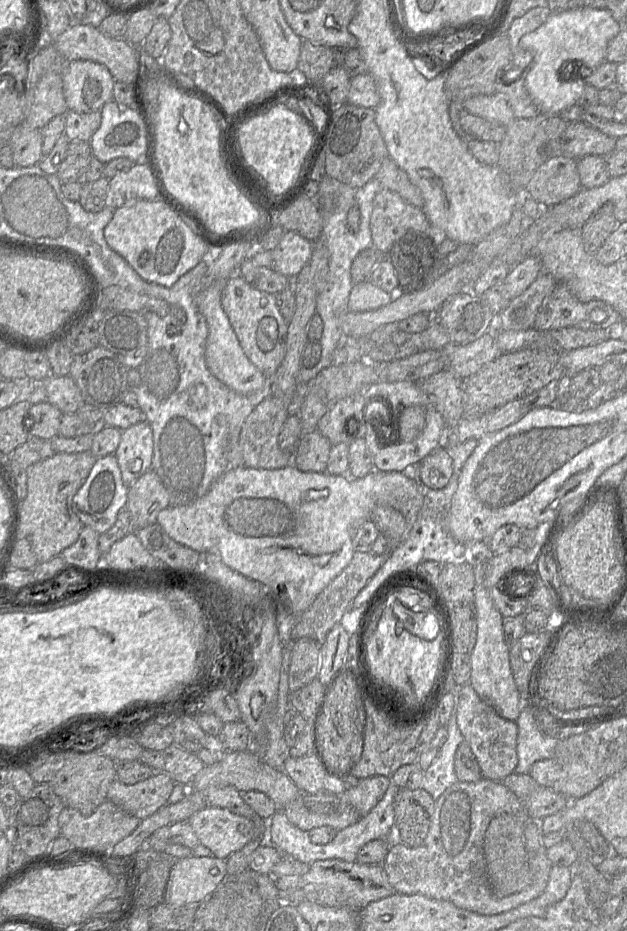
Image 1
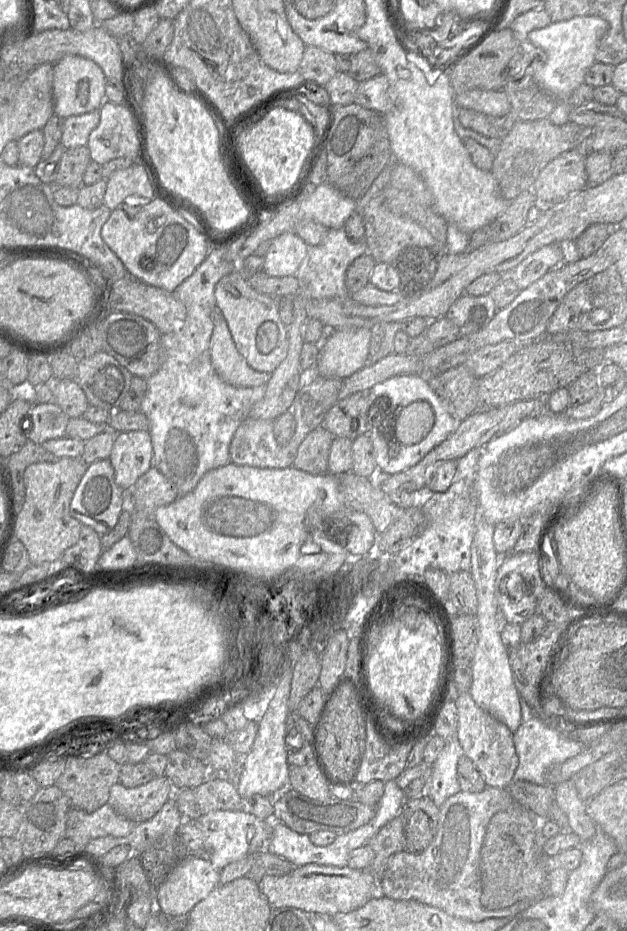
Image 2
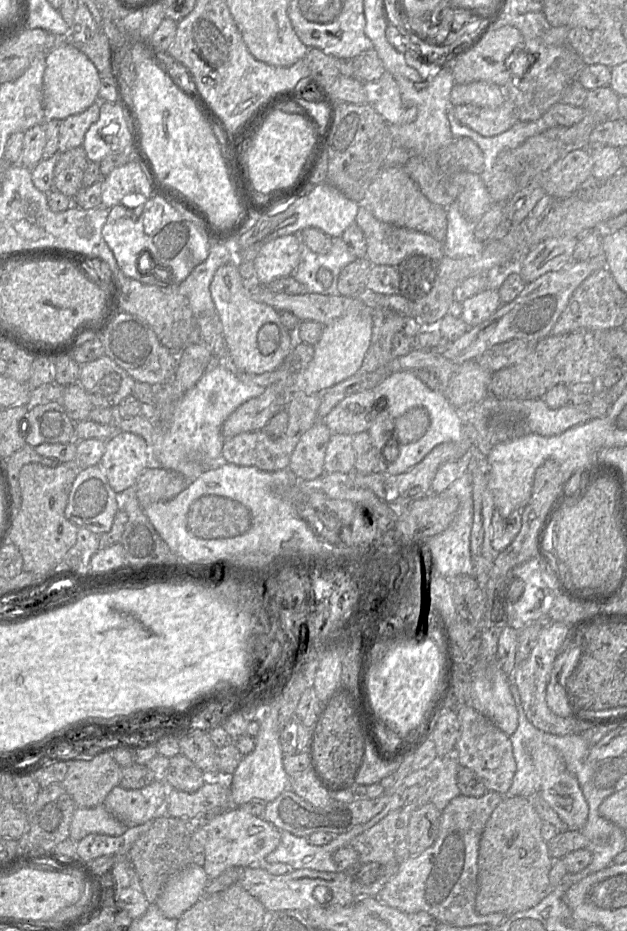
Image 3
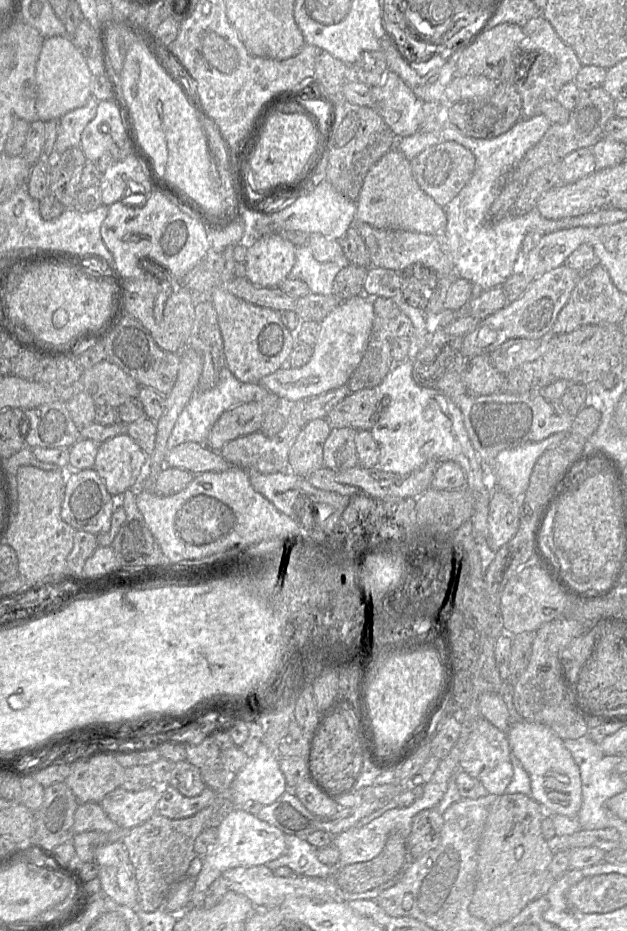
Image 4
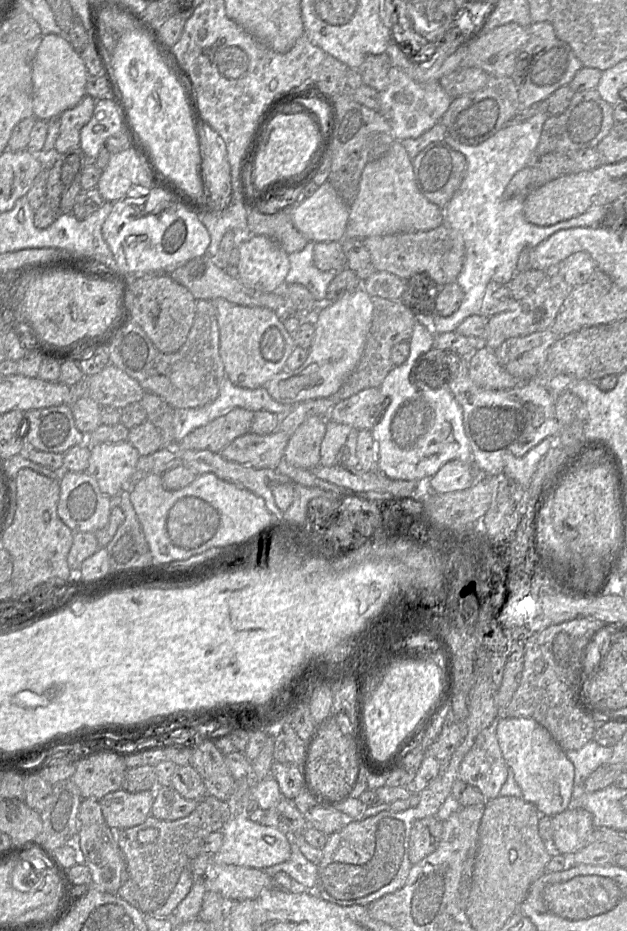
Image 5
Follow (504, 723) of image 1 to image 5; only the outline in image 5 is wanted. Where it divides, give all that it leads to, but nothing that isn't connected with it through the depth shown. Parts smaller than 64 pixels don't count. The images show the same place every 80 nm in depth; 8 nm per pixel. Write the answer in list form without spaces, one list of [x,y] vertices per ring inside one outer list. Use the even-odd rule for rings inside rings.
[[[488,727],[477,736],[463,758],[458,779],[477,787],[486,800],[492,800],[499,797],[508,772],[494,727]]]

